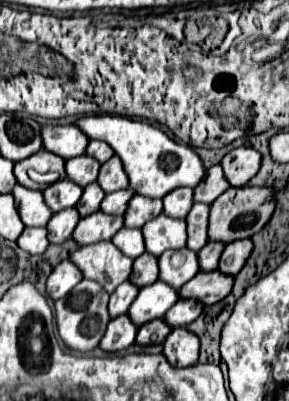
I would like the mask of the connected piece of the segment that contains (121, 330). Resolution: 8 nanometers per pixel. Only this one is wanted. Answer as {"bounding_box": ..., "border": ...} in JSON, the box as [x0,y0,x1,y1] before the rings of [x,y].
{"bounding_box":[99,315,137,353],"border":[[[121,315],[117,319],[111,319],[107,325],[107,331],[99,343],[99,349],[103,349],[105,353],[115,353],[115,351],[127,349],[129,345],[133,345],[135,333],[137,333],[137,327],[133,327],[129,323],[129,317]]]}

